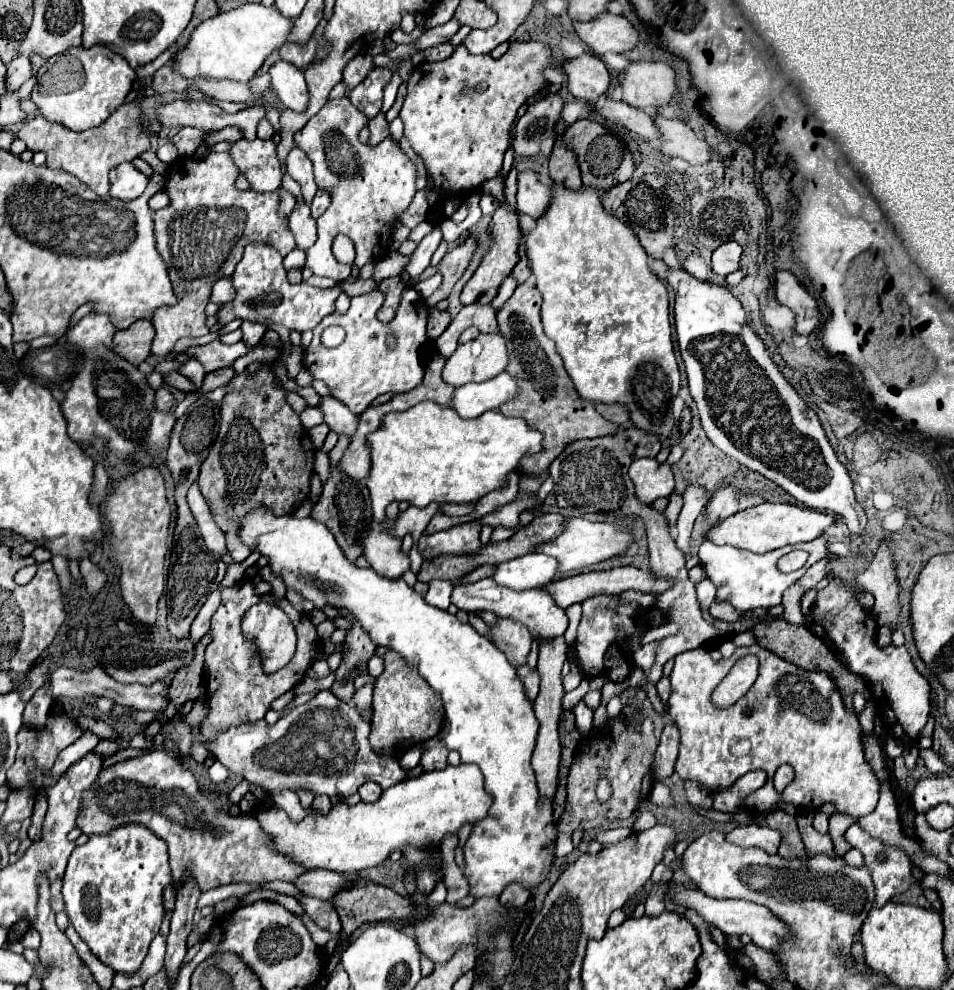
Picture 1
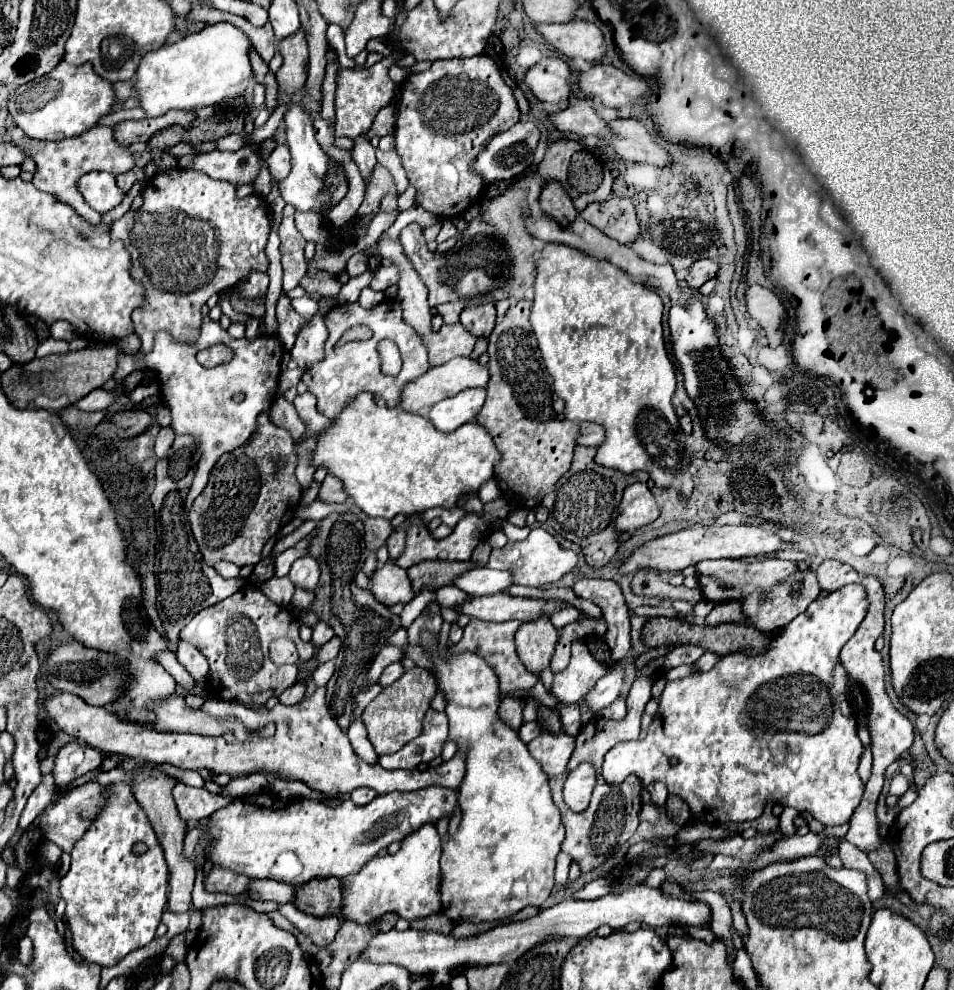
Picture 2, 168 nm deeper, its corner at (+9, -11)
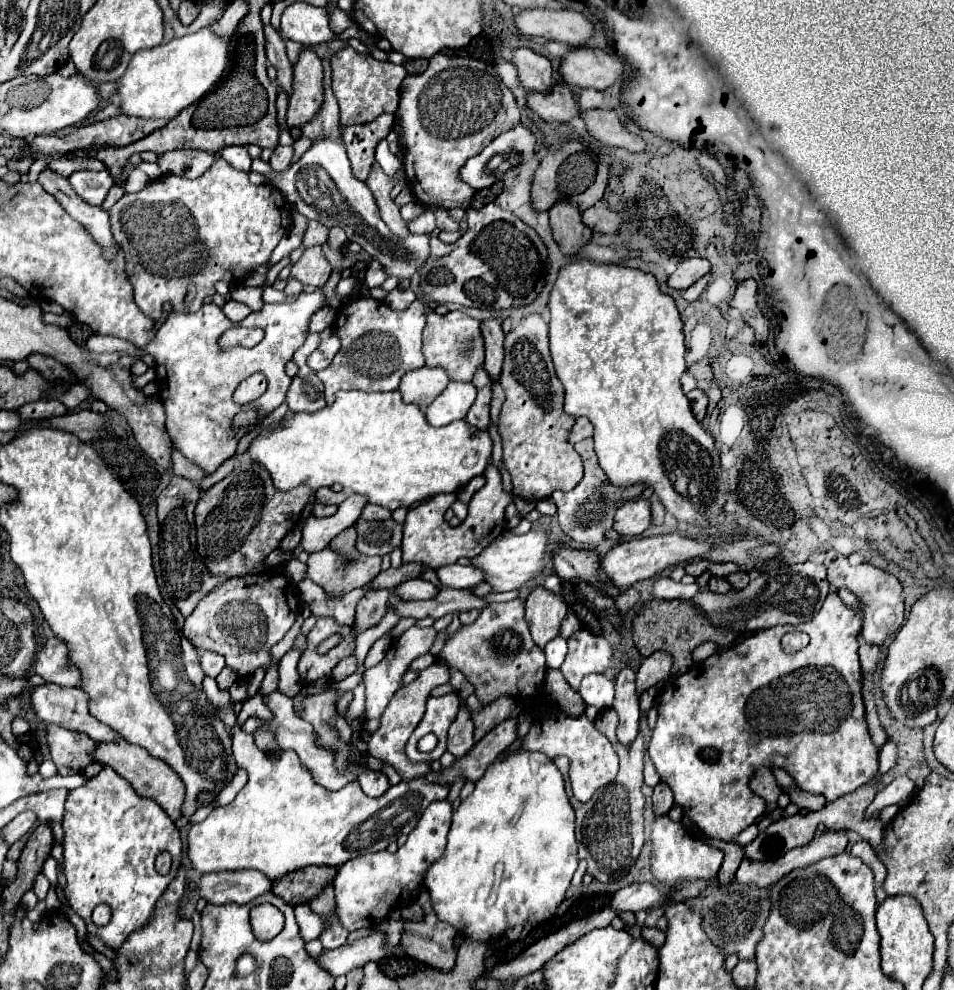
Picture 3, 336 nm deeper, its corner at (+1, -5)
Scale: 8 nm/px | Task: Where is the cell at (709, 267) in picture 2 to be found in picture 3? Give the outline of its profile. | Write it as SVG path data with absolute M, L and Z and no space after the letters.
M702 257L696 259L686 259L678 265L678 269L668 277L668 287L670 289L688 289L694 281L698 281L702 275L710 271L710 263Z

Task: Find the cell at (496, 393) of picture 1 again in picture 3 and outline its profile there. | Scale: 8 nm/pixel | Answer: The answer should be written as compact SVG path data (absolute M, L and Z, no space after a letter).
M452 381L426 409L424 417L432 427L448 425L456 419L464 419L476 399L476 387L472 383Z

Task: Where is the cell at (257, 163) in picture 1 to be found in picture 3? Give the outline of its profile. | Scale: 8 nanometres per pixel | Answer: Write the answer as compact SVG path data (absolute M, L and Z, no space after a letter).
M182 149L182 151L168 151L158 155L158 167L162 175L182 175L182 177L198 177L202 175L214 161L216 157L206 153L206 151L192 151L192 149Z

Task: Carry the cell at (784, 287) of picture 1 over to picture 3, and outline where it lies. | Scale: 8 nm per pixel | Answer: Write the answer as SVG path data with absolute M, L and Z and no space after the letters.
M746 279L746 281L740 281L736 285L734 297L730 301L730 307L738 309L740 315L744 317L744 321L754 329L756 341L766 341L766 337L768 337L768 321L758 311L756 281L754 279Z

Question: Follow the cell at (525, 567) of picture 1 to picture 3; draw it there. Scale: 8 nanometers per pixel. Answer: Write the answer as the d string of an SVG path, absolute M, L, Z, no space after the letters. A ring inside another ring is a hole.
M444 565L444 567L438 567L436 569L436 577L440 581L442 587L474 587L476 583L484 581L484 573L476 567L464 567L464 565ZM456 583L474 583L474 585L456 585Z

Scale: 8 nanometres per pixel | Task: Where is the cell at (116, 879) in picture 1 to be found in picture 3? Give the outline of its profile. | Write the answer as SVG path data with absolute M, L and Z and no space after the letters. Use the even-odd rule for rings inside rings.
M102 767L102 771L96 777L88 779L82 787L72 789L68 793L62 829L64 829L62 847L64 847L66 901L86 921L88 933L98 935L108 947L112 947L116 951L130 933L134 933L136 929L140 929L142 925L148 923L148 919L152 917L152 911L156 907L156 901L166 891L168 883L174 879L174 875L180 867L180 859L182 859L180 833L178 833L174 821L166 815L166 811L162 807L158 807L156 801L140 797L132 789L132 785L124 777L120 777L112 767ZM162 851L172 853L172 869L164 877L154 869L156 855ZM100 903L106 903L112 909L112 921L104 927L98 927L92 923L92 911Z

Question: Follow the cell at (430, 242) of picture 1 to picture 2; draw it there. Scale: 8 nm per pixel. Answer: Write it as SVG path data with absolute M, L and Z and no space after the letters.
M390 265L390 267L380 267L380 269L376 271L370 287L372 287L374 291L386 291L390 285L396 285L396 283L398 283L398 277L400 277L398 267L394 267L394 265Z

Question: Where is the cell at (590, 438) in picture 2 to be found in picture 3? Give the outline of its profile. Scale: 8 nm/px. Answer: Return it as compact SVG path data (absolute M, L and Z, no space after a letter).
M578 417L578 419L576 419L576 423L574 423L574 427L570 429L568 441L574 445L574 443L578 443L578 441L586 439L586 437L592 437L592 433L594 433L592 423L590 423L586 417Z

